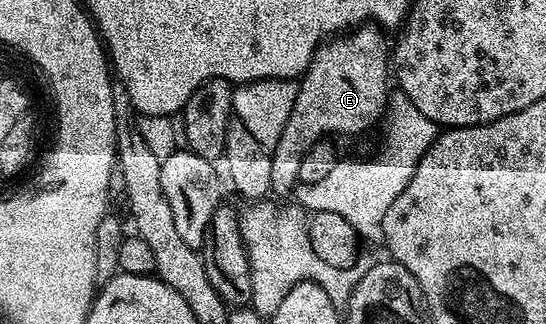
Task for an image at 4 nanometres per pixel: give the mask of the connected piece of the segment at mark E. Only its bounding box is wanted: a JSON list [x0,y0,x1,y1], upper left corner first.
[271,26,390,198]

